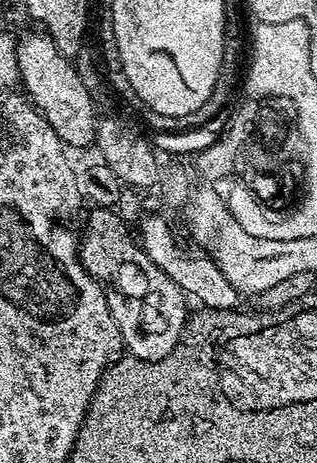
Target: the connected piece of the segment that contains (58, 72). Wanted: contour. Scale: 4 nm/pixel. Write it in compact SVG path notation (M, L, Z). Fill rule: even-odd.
M38 32L18 38L16 49L19 80L22 87L27 88L26 96L31 104L43 114L49 127L57 131L64 146L72 150L83 149L97 137L97 116L95 117L95 105L91 102L91 93L87 90L86 83L79 78L78 71L71 66L72 62L64 57L54 41L46 32Z

